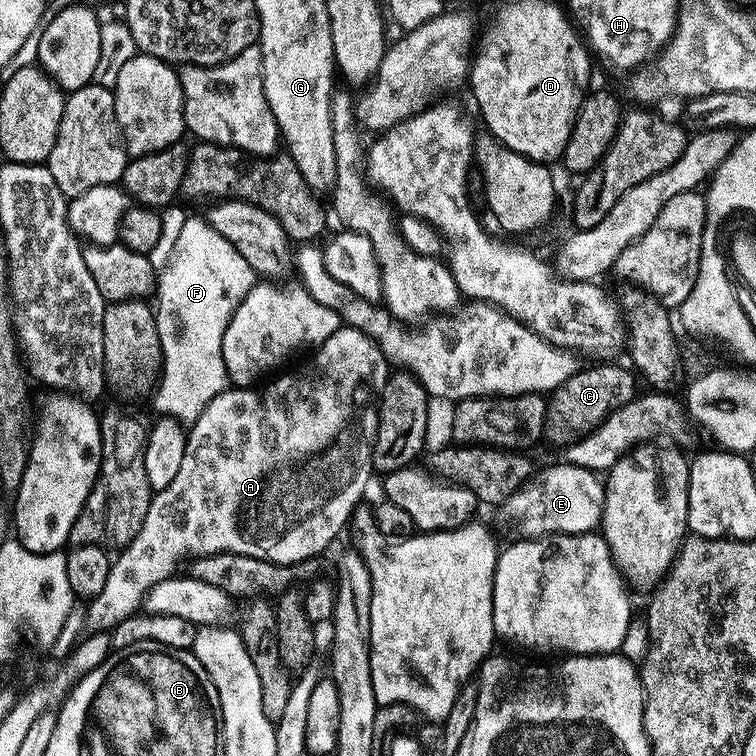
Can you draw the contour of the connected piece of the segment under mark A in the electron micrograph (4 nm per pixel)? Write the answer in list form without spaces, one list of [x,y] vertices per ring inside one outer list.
[[[342,326],[326,342],[322,342],[311,353],[312,364],[304,368],[304,372],[292,372],[289,376],[280,376],[273,384],[265,386],[261,392],[252,386],[232,386],[217,394],[200,411],[199,418],[193,422],[187,431],[188,445],[185,447],[185,458],[178,474],[165,489],[157,491],[150,502],[150,510],[146,514],[146,522],[142,522],[142,530],[128,544],[127,548],[119,553],[120,556],[111,561],[109,577],[105,589],[90,600],[84,613],[84,626],[89,633],[104,634],[114,630],[126,618],[137,615],[136,608],[145,603],[148,592],[158,586],[163,580],[171,580],[177,575],[183,560],[195,561],[199,557],[221,555],[224,552],[249,555],[250,558],[264,559],[266,562],[278,564],[298,565],[304,560],[319,557],[333,547],[332,539],[340,531],[349,527],[352,511],[364,498],[364,487],[368,484],[368,475],[373,475],[372,444],[376,440],[376,421],[378,393],[385,385],[386,377],[390,372],[390,365],[384,359],[379,347],[361,329],[351,326]]]

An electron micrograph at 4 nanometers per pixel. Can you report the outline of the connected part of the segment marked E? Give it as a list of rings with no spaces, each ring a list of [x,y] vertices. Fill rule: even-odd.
[[[561,462],[542,470],[537,469],[495,509],[495,531],[506,542],[536,539],[558,532],[588,532],[601,523],[603,510],[604,484],[599,475],[591,469]]]

